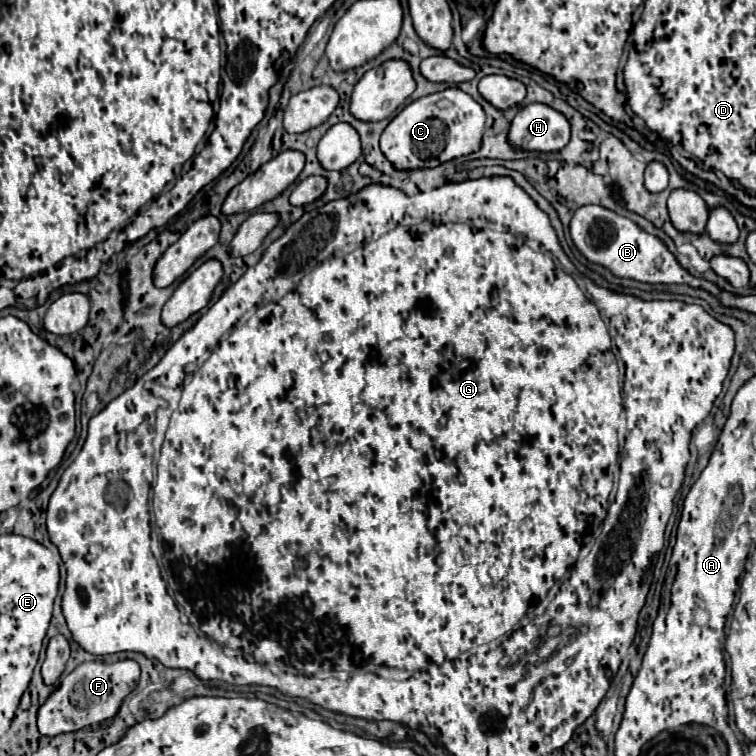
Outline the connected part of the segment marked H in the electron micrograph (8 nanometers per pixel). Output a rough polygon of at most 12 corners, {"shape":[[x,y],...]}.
{"shape":[[530,103],[510,125],[510,143],[558,151],[570,141],[568,119]]}

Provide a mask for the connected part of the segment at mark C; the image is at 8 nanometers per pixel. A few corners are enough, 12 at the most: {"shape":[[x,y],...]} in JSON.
{"shape":[[458,87],[420,97],[384,129],[396,169],[478,151],[486,113]]}

